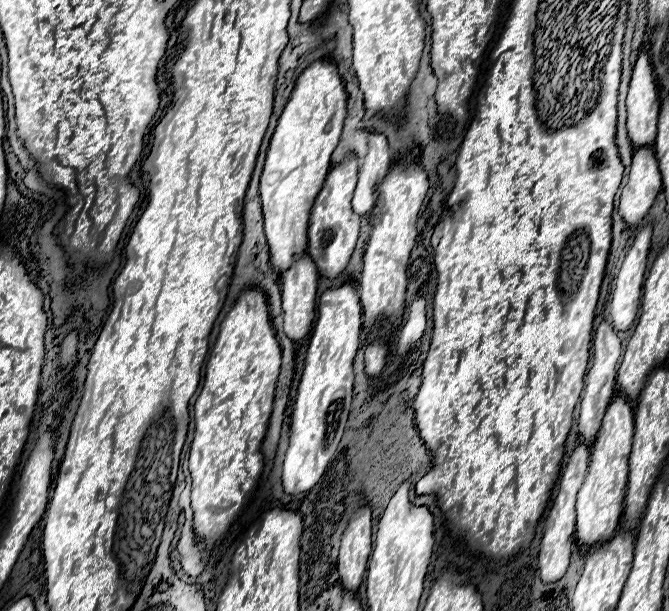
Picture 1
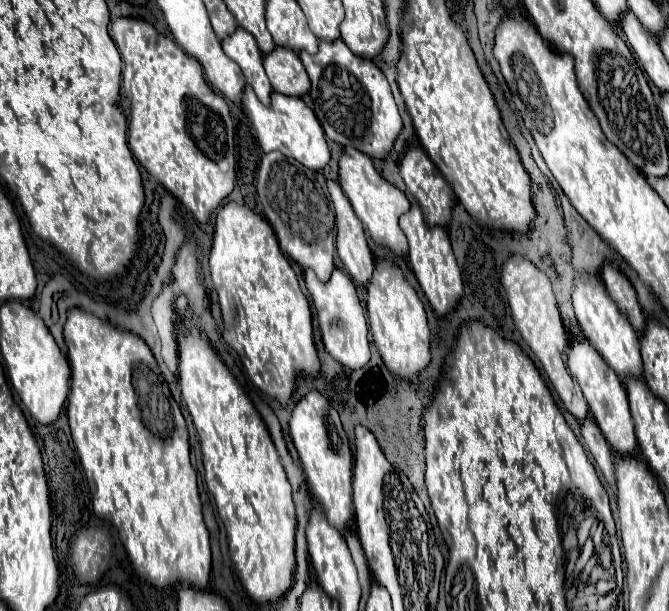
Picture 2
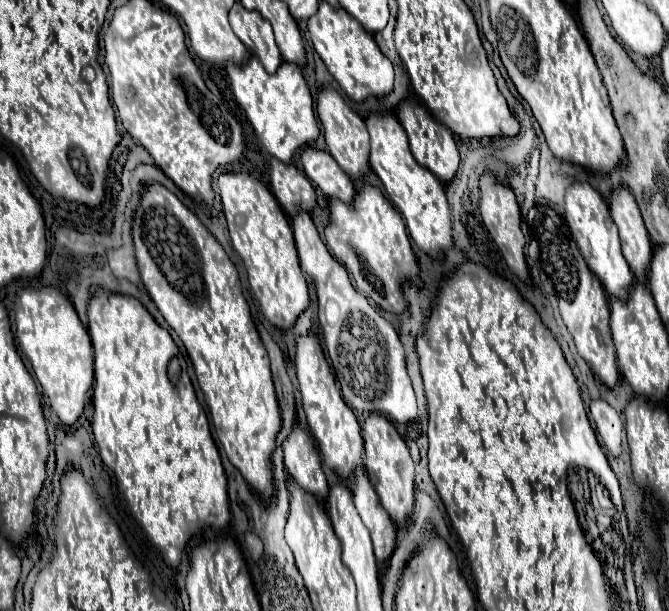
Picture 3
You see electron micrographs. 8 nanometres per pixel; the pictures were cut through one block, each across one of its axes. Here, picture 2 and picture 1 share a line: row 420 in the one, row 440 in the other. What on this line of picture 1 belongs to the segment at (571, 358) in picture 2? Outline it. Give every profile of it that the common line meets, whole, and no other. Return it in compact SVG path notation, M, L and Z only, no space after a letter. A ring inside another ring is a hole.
M616 396L616 398L612 398L608 412L604 414L598 438L590 448L592 456L590 456L588 476L578 492L578 502L576 502L576 512L578 512L576 540L578 540L578 544L596 546L596 544L608 542L614 536L614 532L618 528L618 520L622 516L622 502L626 496L628 454L632 448L632 436L634 436L634 412L624 398Z

